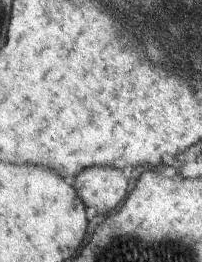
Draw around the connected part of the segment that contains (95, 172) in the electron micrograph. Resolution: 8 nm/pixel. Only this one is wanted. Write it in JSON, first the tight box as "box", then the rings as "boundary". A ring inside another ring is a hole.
{"box":[72,167,128,215],"boundary":[[[91,167],[82,170],[72,181],[73,188],[77,196],[82,199],[82,203],[88,209],[94,207],[96,213],[108,215],[114,207],[118,207],[128,191],[128,179],[124,176],[122,170],[116,168]]]}

